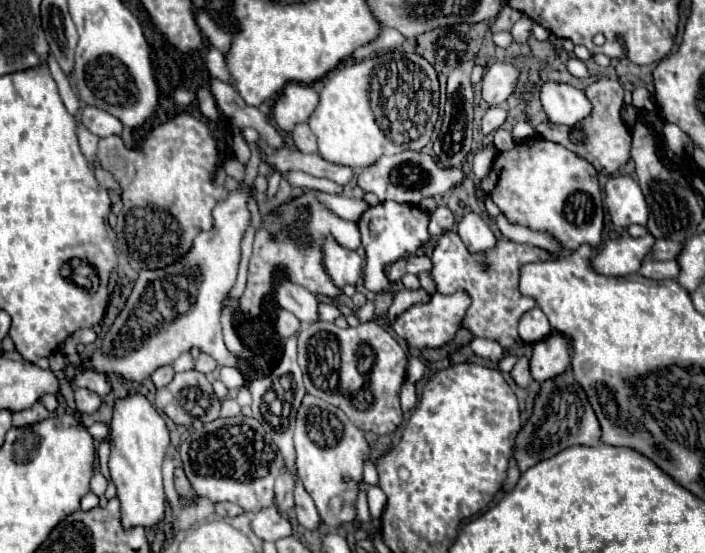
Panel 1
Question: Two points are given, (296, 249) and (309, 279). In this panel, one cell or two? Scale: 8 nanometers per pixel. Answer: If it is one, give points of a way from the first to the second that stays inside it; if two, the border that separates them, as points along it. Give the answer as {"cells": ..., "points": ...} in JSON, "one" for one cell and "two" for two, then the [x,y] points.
{"cells":"one","points":[[301,280]]}

